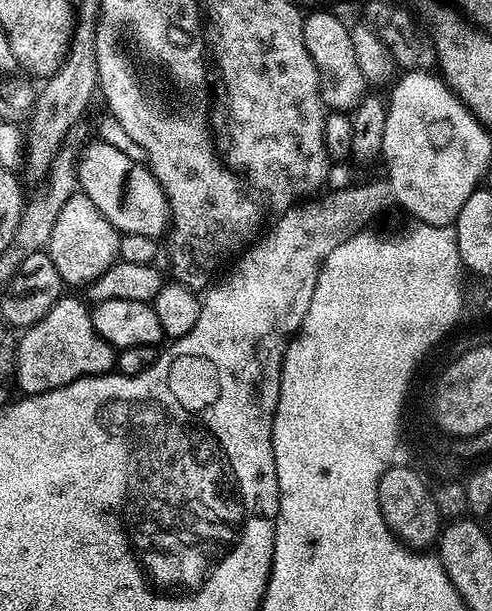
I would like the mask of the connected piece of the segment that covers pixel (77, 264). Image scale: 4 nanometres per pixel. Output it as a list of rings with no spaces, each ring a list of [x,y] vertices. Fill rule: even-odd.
[[[74,194],[67,198],[67,202],[63,202],[63,210],[59,210],[59,218],[55,218],[55,230],[51,230],[47,251],[66,285],[88,286],[94,284],[112,264],[117,263],[121,238],[122,233],[118,232],[114,224],[107,222],[91,198]]]

